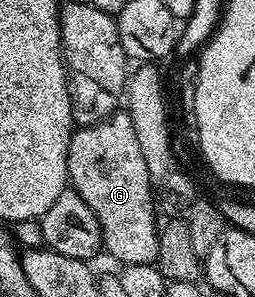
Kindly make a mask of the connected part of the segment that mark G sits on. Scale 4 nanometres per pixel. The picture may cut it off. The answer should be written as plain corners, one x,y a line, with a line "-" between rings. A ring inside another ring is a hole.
118,110
106,120
97,124
86,124
77,127
72,134
68,147
68,183
72,189
94,210
94,218
98,218
98,226
104,239
103,251
109,252
121,265
156,263
160,234
158,231
158,207
154,199
154,185
150,178
150,170
146,170
146,162
142,158
142,150
138,146
138,138
134,134
134,122
127,111

